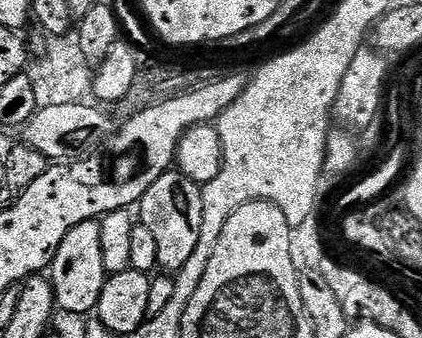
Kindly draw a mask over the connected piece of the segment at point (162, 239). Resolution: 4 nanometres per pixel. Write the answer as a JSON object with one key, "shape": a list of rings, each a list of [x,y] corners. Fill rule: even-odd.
{"shape":[[[181,169],[164,171],[147,189],[139,204],[140,222],[155,233],[159,245],[157,262],[166,272],[176,273],[191,258],[195,245],[199,245],[199,229],[203,229],[203,213],[205,212],[205,197],[200,182]]]}

